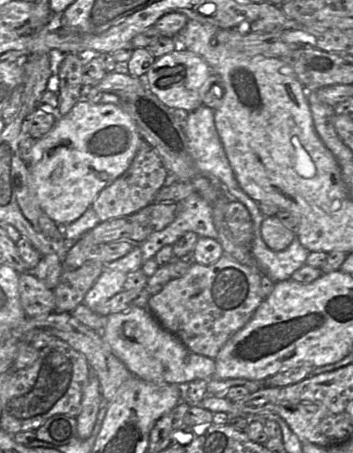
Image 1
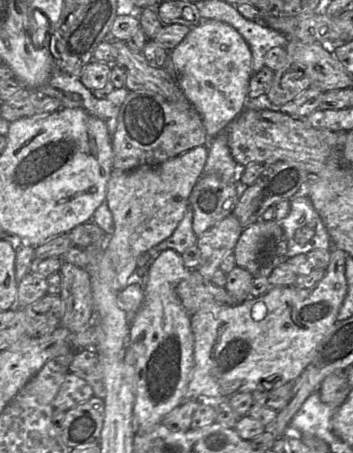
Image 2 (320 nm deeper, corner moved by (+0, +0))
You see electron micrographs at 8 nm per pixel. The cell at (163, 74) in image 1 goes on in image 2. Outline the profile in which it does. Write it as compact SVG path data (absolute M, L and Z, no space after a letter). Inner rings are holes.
M201 20L168 55L177 71L177 84L200 114L209 139L224 132L248 99L252 54L244 38L227 23Z

